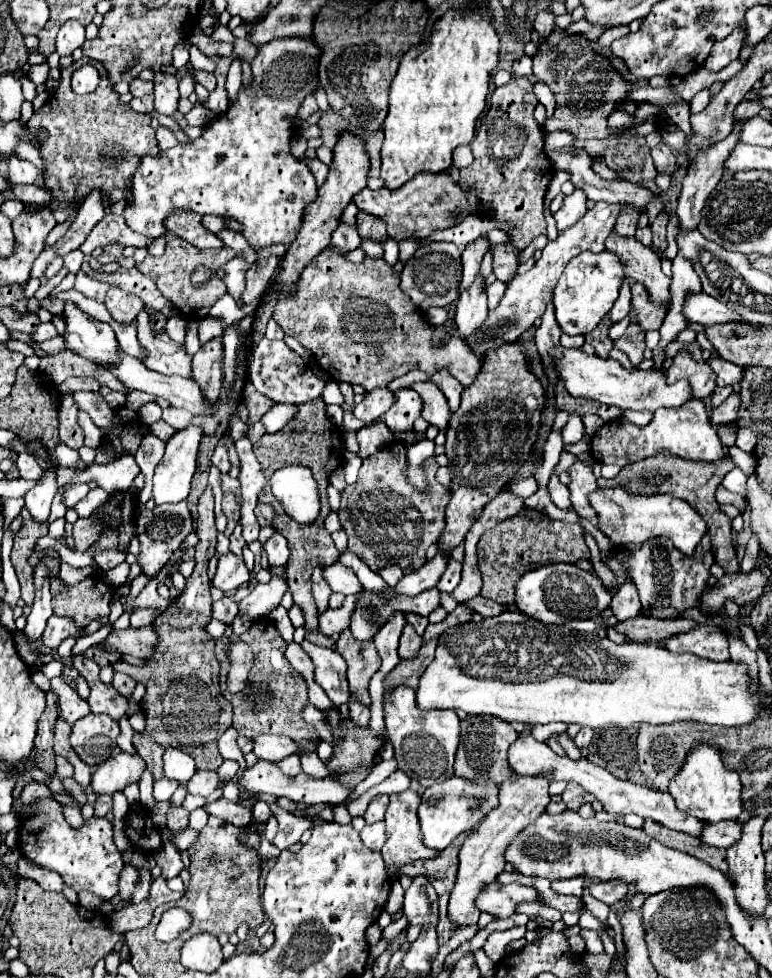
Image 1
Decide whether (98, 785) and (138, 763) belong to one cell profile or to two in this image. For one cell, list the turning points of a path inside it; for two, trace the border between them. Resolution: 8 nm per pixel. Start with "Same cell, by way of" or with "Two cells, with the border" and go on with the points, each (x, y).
Same cell, by way of (119, 773)

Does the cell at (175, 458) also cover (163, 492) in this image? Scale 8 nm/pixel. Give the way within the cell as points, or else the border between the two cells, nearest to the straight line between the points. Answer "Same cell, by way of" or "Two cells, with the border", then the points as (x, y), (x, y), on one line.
Same cell, by way of (167, 475)

